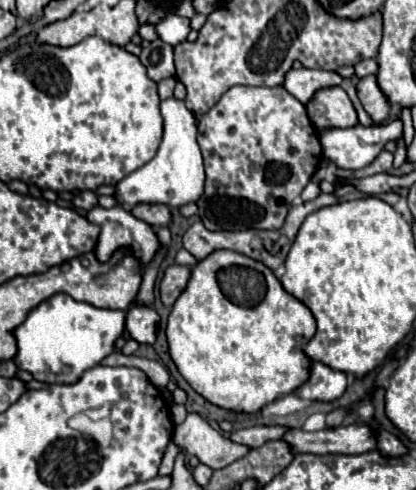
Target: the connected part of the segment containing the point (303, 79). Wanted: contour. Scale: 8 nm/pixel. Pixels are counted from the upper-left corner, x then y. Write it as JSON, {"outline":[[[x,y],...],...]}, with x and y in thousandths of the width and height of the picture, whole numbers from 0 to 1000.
{"outline":[[[700,139],[680,163],[680,180],[695,192],[704,192],[724,212],[733,212],[748,200],[748,188],[757,188],[757,180],[776,180],[776,171],[820,171],[820,155],[786,143]]]}

